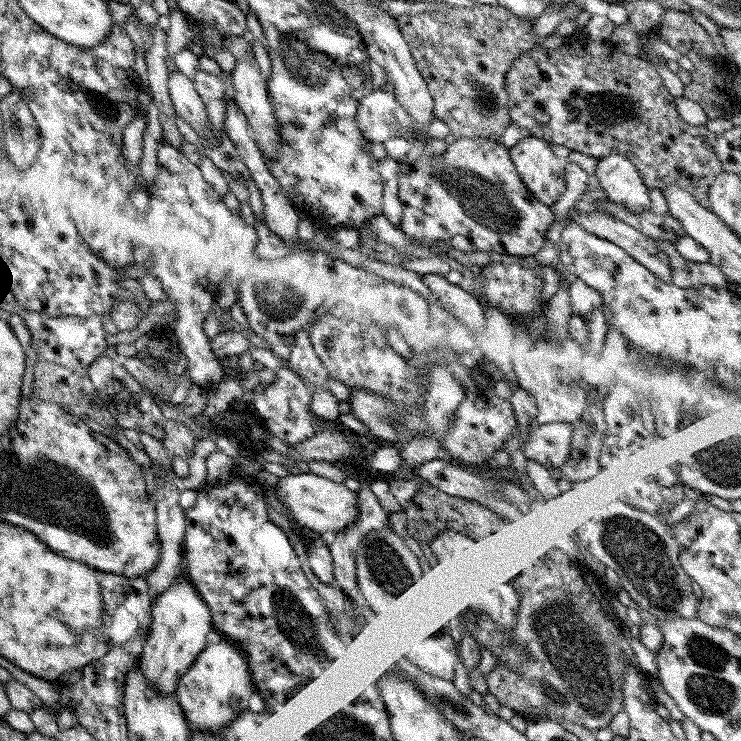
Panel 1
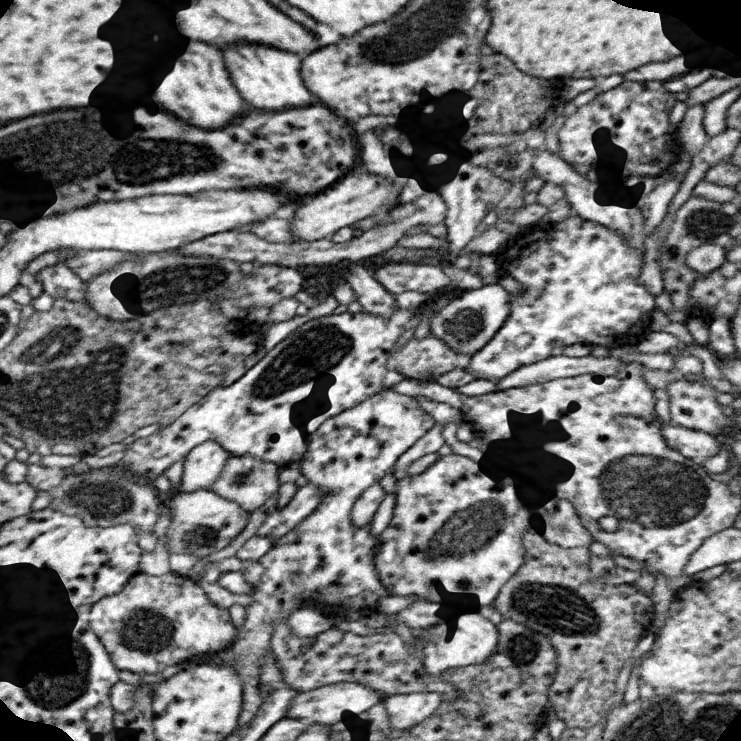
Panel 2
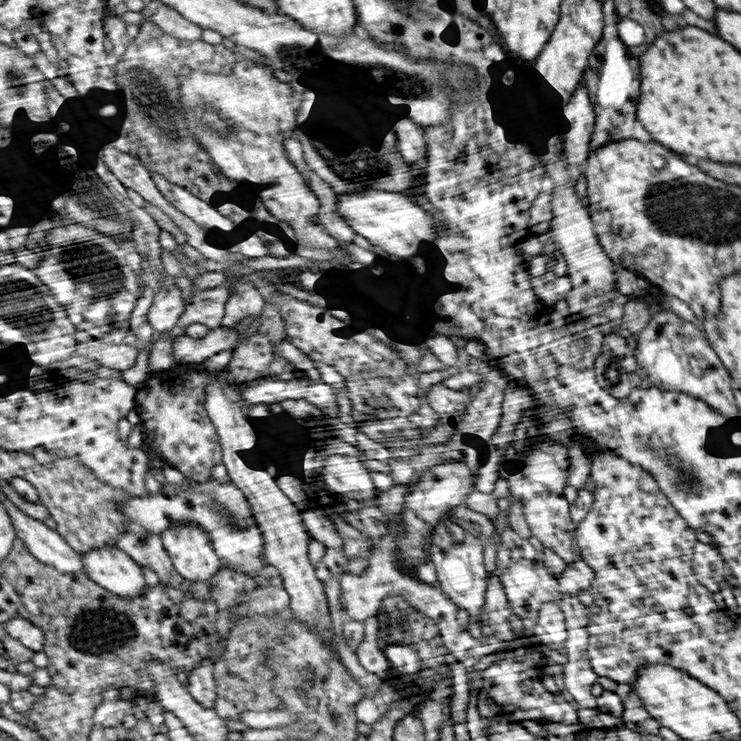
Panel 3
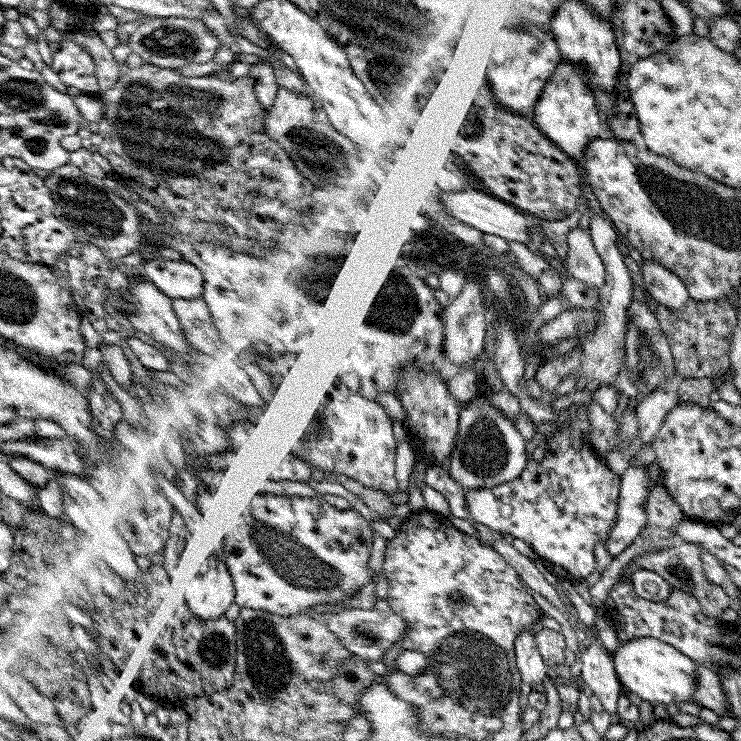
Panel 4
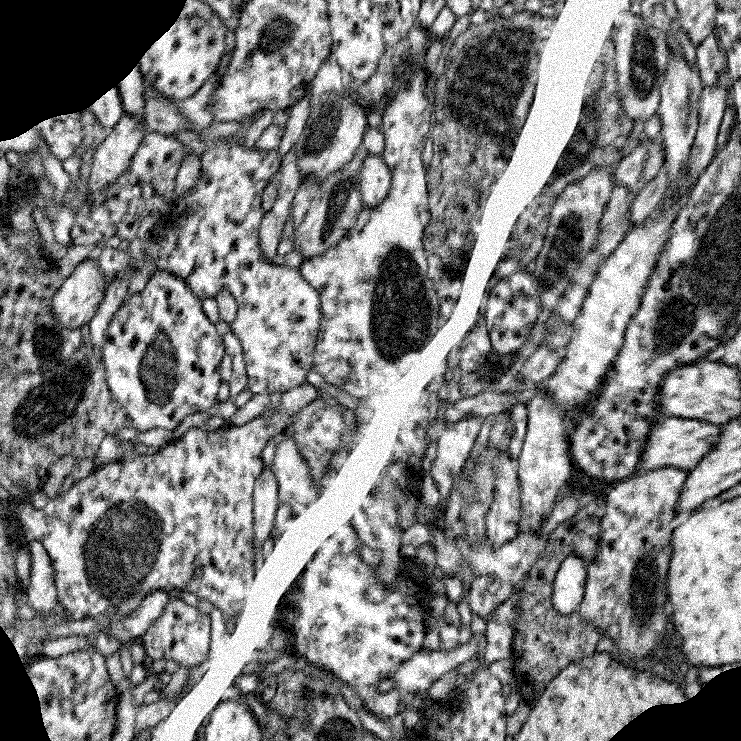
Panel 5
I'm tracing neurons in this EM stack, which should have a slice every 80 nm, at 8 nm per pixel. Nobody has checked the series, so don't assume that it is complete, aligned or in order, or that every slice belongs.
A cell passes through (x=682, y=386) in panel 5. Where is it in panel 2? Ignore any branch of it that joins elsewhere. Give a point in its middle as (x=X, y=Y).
(x=192, y=85)

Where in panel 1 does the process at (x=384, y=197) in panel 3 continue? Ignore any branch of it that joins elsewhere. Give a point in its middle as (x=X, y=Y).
(x=316, y=502)

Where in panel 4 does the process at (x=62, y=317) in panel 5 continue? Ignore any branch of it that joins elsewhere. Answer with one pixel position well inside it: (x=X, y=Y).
(x=210, y=596)

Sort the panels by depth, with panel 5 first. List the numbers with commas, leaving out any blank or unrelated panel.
5, 2, 4, 1, 3

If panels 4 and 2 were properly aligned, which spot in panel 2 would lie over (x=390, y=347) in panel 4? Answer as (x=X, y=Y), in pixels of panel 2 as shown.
(x=347, y=366)

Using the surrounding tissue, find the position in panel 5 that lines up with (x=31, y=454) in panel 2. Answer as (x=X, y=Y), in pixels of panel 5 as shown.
(x=467, y=24)

